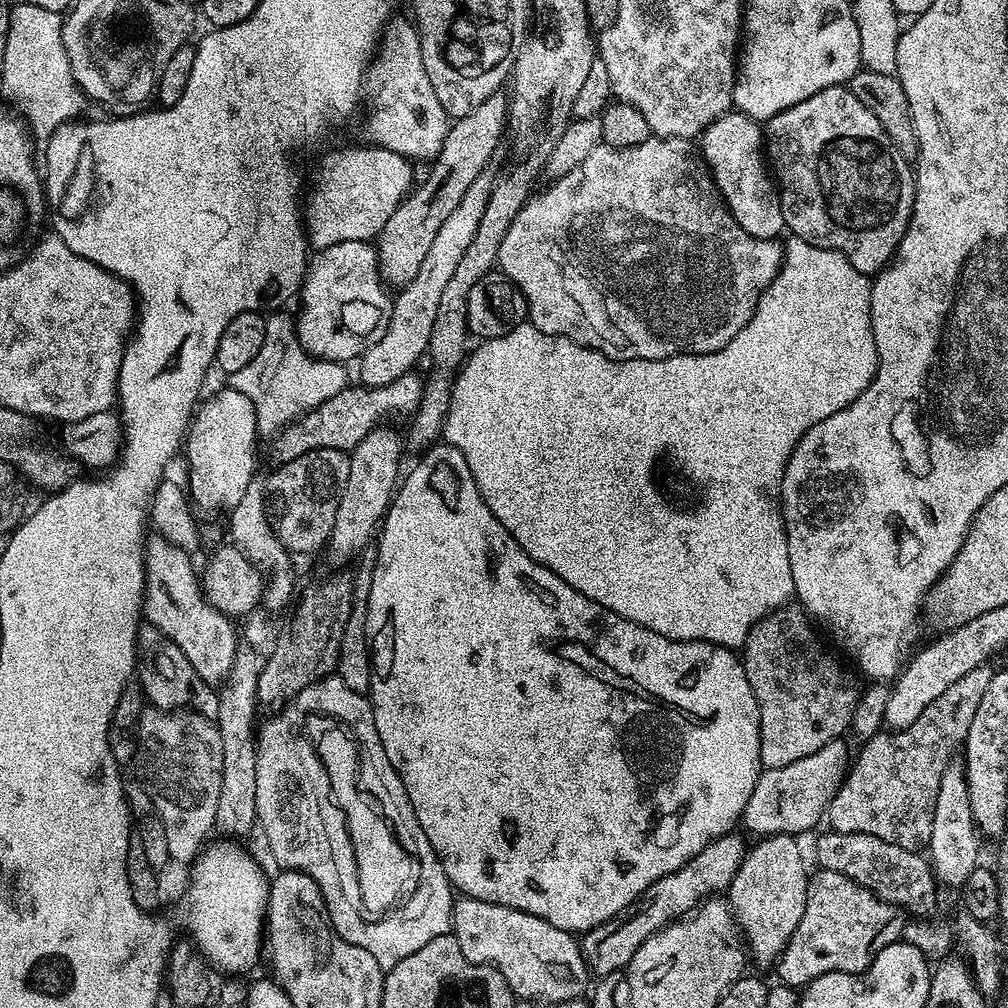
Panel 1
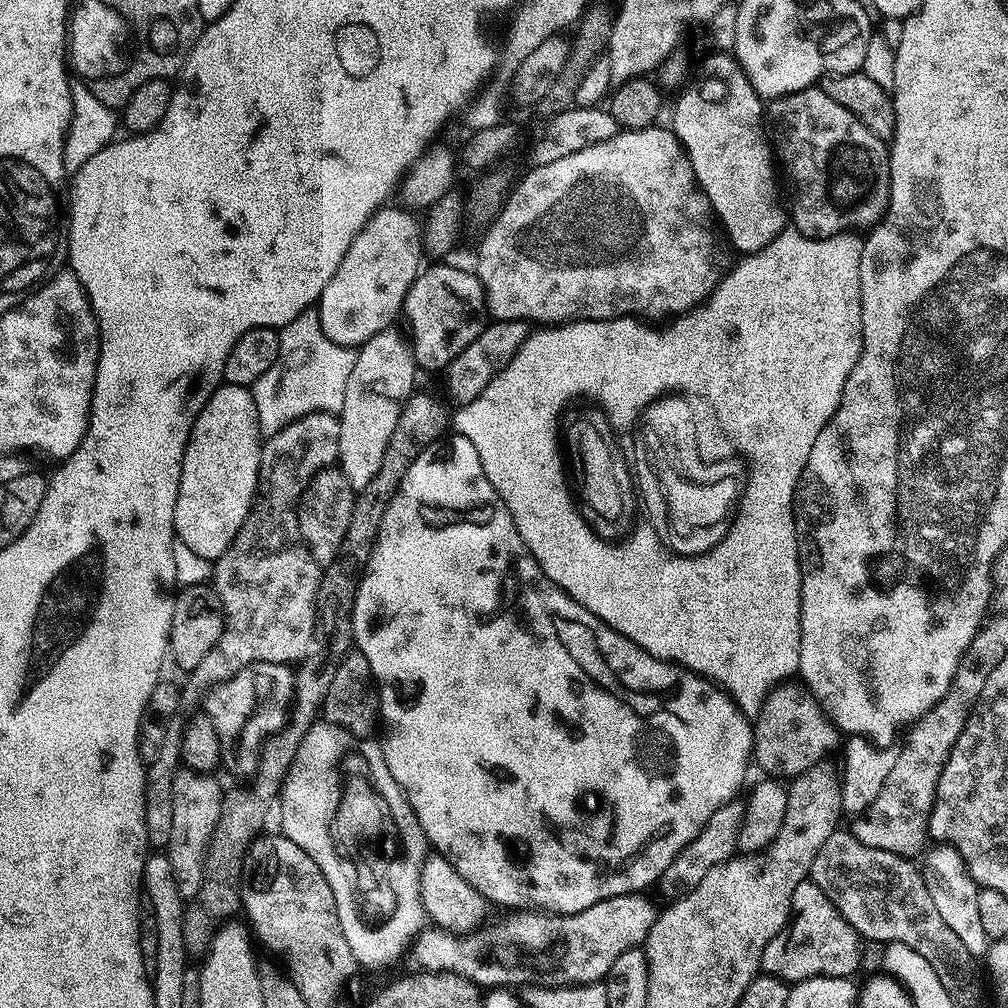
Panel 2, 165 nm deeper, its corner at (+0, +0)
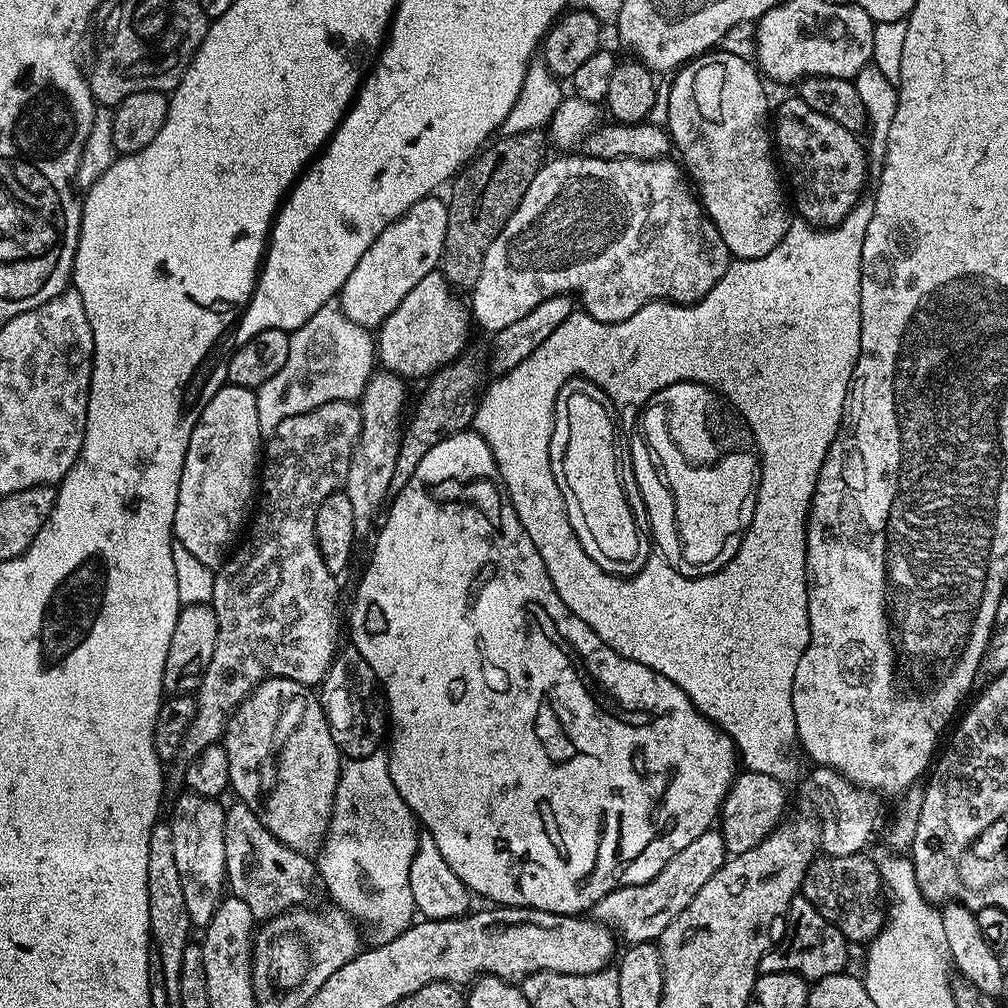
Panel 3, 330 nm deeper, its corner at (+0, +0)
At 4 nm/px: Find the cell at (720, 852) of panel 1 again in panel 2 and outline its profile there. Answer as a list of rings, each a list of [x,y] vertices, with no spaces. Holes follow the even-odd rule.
[[[631,892],[625,896],[611,896],[594,906],[569,916],[549,914],[539,910],[516,910],[498,924],[487,923],[475,932],[453,934],[435,926],[427,927],[414,941],[414,953],[421,969],[431,972],[454,972],[473,980],[484,990],[496,990],[501,986],[524,986],[546,984],[563,986],[565,984],[595,984],[603,981],[610,966],[626,950],[638,948],[650,934],[658,915],[647,895]]]

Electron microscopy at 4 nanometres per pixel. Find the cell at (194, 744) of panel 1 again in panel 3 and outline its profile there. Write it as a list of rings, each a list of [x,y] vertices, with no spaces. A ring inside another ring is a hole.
[[[181,791],[172,808],[172,833],[174,834],[174,862],[178,865],[178,878],[182,878],[182,898],[186,901],[186,914],[197,929],[207,928],[214,910],[226,892],[224,871],[224,813],[225,805],[219,799]]]

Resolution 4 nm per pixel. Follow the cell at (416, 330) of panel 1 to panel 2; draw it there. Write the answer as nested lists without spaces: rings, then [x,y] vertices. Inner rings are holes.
[[[396,331],[379,332],[365,344],[359,345],[354,370],[350,370],[350,378],[346,382],[346,398],[342,398],[342,410],[338,413],[338,467],[356,490],[364,488],[366,482],[378,474],[378,466],[382,466],[382,454],[386,454],[386,442],[390,442],[390,434],[394,434],[394,426],[398,426],[405,400],[417,387],[418,365],[412,345],[405,333],[403,336]]]

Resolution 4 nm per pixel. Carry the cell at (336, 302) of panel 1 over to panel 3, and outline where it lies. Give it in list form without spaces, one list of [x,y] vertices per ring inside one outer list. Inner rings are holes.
[[[433,194],[414,202],[414,206],[410,206],[406,214],[390,222],[386,230],[382,230],[382,234],[374,238],[370,250],[366,250],[366,254],[358,258],[358,266],[350,270],[350,278],[346,278],[338,297],[340,309],[344,311],[346,318],[350,318],[350,322],[369,330],[379,329],[384,323],[385,316],[398,310],[402,298],[406,298],[406,294],[410,294],[410,290],[414,290],[414,286],[418,286],[418,282],[422,282],[426,274],[435,272],[441,267],[448,225],[448,206],[443,199],[439,200],[438,197],[439,195]]]

